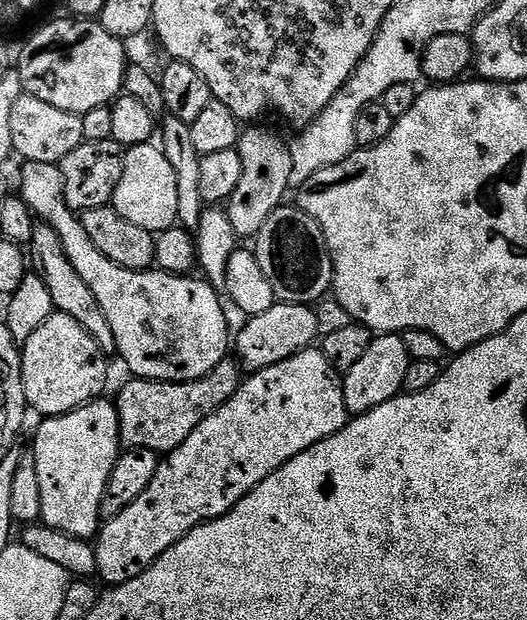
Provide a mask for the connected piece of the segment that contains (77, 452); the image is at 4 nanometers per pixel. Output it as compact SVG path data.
M98 398L85 404L82 408L76 408L73 412L68 412L62 416L51 416L40 421L41 425L37 428L37 437L33 440L33 448L31 455L35 458L35 474L39 474L39 491L43 493L43 510L41 511L41 520L47 526L51 526L55 530L63 530L63 534L71 534L80 540L92 541L96 537L102 523L101 503L105 497L105 491L109 485L111 478L111 470L115 470L115 462L121 457L123 445L121 443L121 423L119 422L119 414L117 413L116 403L112 399Z

